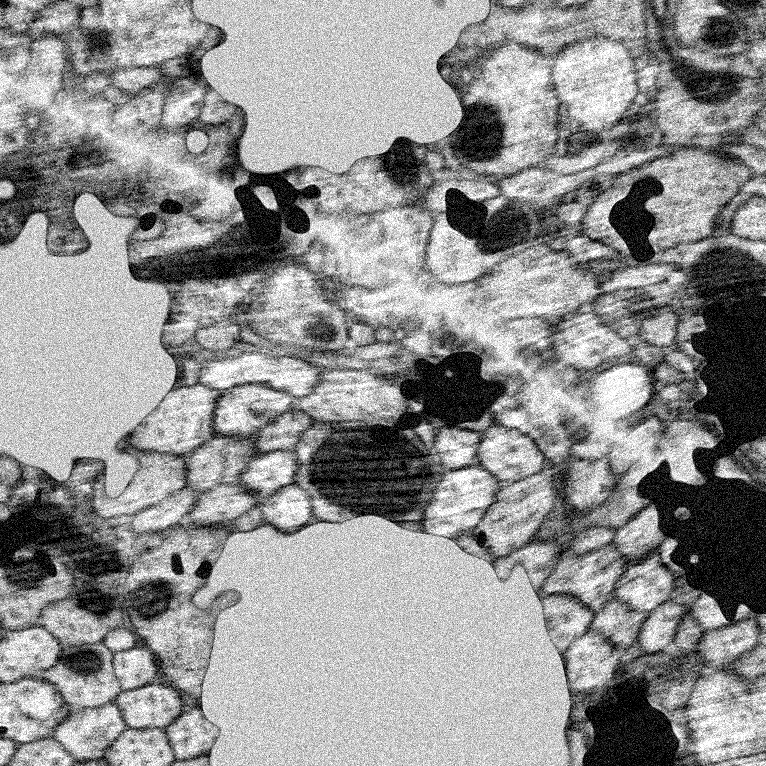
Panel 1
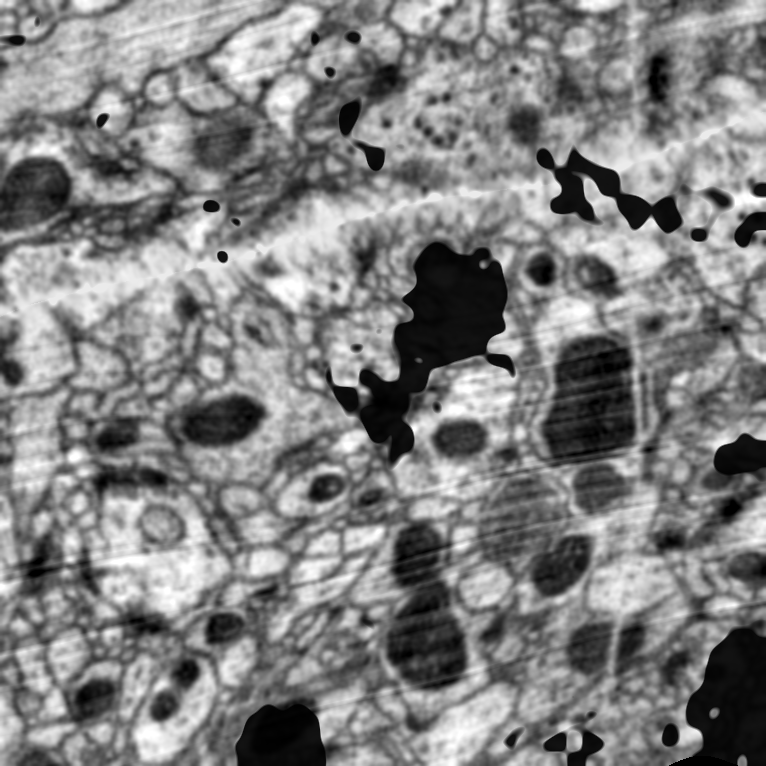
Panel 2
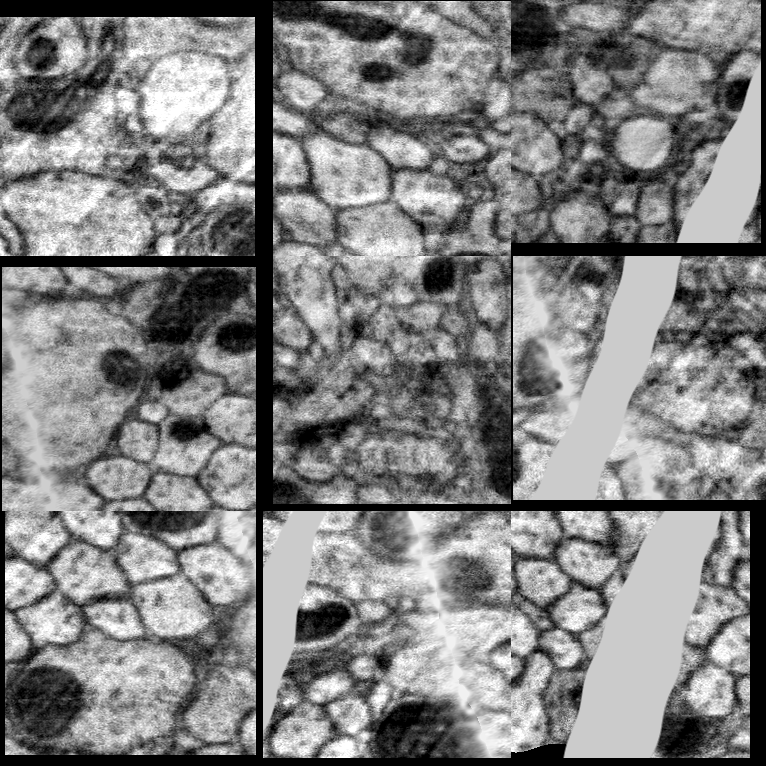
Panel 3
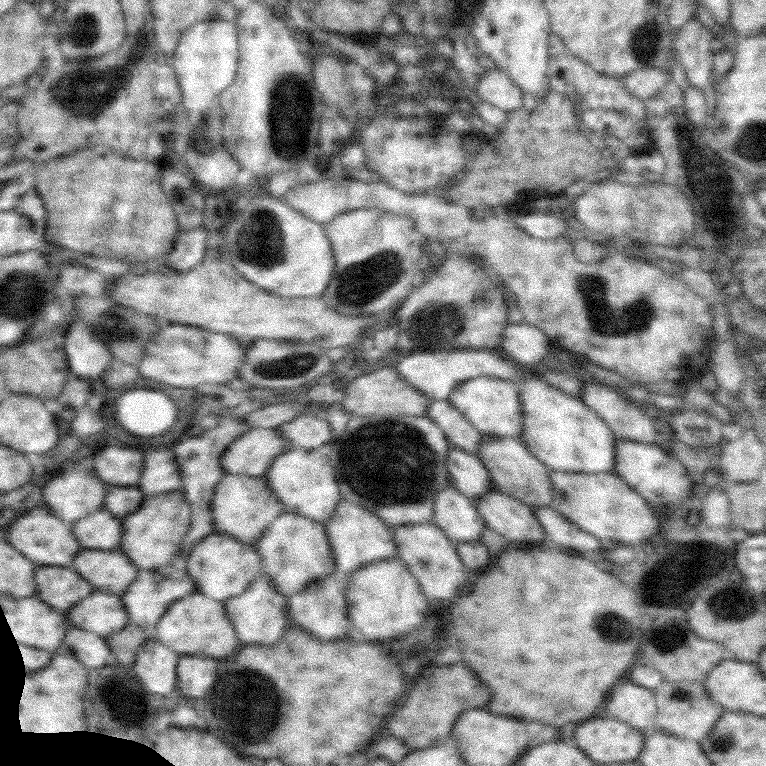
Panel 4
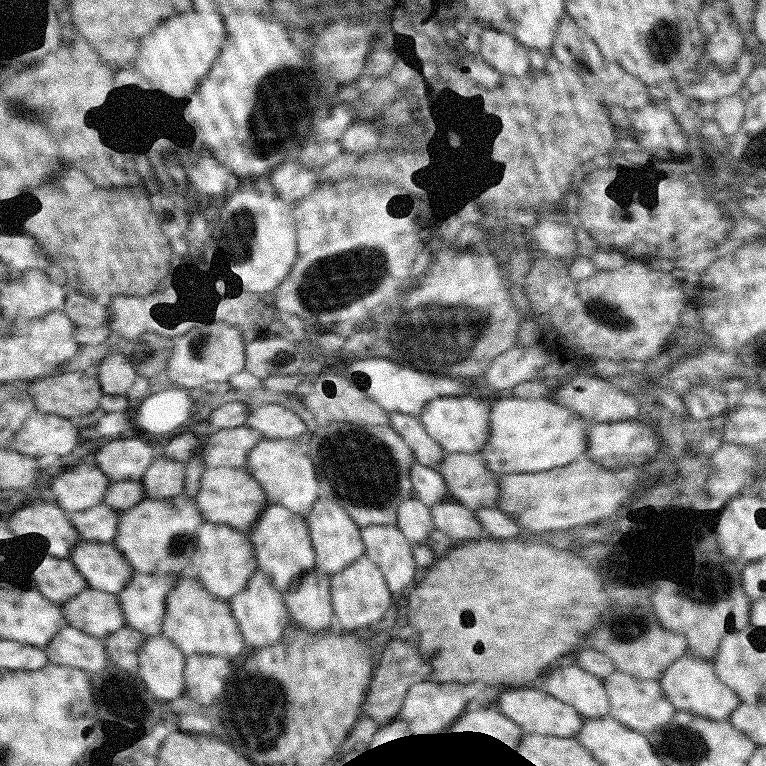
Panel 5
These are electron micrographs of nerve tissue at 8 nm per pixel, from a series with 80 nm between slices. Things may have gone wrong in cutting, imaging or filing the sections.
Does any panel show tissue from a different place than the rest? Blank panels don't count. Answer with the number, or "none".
2

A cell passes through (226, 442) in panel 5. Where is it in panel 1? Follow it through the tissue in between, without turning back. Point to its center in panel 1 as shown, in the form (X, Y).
(505, 453)

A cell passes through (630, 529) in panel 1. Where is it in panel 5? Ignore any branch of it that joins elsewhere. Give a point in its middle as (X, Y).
(107, 568)

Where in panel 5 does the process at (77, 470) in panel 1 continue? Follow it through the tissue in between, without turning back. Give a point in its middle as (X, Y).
(630, 443)

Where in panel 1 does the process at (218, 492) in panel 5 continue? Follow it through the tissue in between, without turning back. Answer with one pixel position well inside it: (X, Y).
(513, 517)

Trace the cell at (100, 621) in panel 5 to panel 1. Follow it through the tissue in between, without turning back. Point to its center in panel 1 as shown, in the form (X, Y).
(640, 583)

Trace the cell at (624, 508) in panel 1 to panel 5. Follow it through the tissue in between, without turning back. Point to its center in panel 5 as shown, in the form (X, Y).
(98, 523)

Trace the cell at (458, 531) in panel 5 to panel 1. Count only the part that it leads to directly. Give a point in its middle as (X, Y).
(223, 502)

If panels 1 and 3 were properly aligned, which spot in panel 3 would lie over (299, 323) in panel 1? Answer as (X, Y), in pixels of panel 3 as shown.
(486, 572)

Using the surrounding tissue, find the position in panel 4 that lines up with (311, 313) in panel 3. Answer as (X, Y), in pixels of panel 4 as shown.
(526, 77)

